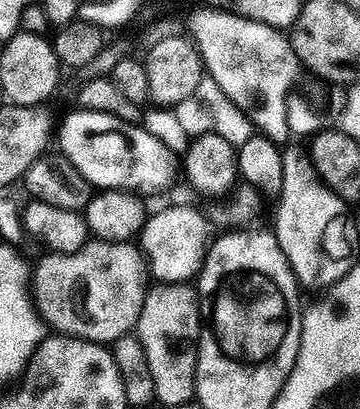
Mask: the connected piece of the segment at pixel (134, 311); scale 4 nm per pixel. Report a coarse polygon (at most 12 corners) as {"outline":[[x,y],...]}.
{"outline":[[90,239],[31,272],[54,333],[112,345],[151,273],[136,243]]}

